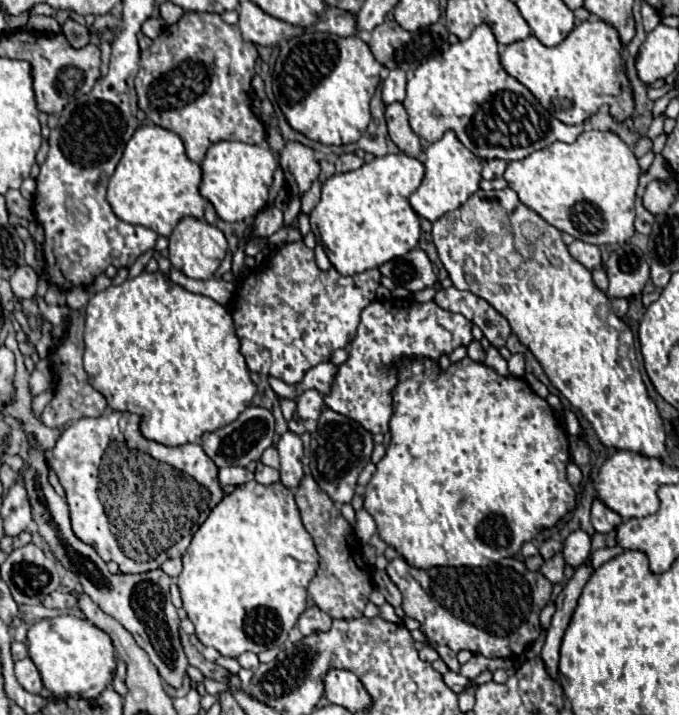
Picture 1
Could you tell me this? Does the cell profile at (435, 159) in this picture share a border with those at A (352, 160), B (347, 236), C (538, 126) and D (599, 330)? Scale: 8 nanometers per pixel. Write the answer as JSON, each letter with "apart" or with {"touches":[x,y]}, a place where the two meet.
{"A":"apart","B":{"touches":[416,189]},"C":{"touches":[461,143]},"D":{"touches":[457,207]}}

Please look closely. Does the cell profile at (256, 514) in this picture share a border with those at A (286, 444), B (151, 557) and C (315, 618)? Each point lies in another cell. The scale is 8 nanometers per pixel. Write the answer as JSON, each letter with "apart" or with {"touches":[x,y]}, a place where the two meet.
{"A":{"touches":[286,485]},"B":{"touches":[202,523]},"C":{"touches":[301,614]}}

